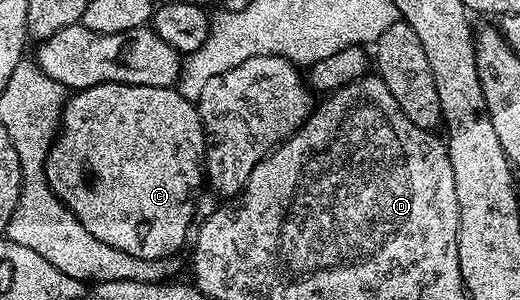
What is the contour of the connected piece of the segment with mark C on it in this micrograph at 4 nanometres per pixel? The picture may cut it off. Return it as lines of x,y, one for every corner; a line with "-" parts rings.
107,82
107,83
106,83
106,84
98,84
98,85
97,85
97,86
95,86
95,87
94,87
94,88
86,88
86,89
85,89
85,90
77,90
77,91
75,91
75,93
73,93
73,94
72,94
72,95
71,95
71,97
69,97
69,98
68,98
68,99
67,99
67,101
65,101
65,104
64,104
64,113
63,113
63,115
62,115
62,125
61,125
61,127
60,127
60,129
59,129
59,131
58,131
58,133
57,133
57,136
56,136
56,141
55,141
55,142
53,142
53,143
52,143
52,147
51,147
51,148
50,148
50,152
49,152
49,153
48,153
48,159
47,159
47,160
46,160
46,164
45,164
45,165
44,165
44,182
45,182
45,183
46,183
46,186
49,186
49,188
50,188
50,189
52,189
52,190
49,190
49,191
51,191
51,193
52,193
52,194
53,194
53,195
54,195
54,196
55,196
55,197
56,197
56,198
57,198
57,199
58,199
58,200
62,200
62,201
63,201
63,202
64,202
64,203
65,203
65,204
66,204
66,208
70,208
70,212
74,212
74,216
78,216
78,220
82,220
82,228
86,228
86,232
90,232
90,236
94,236
94,237
95,237
95,238
97,238
97,239
98,239
98,240
102,240
102,244
110,244
110,248
114,248
114,249
115,249
115,250
117,250
117,251
118,251
118,252
126,252
126,253
127,253
127,254
129,254
129,255
130,255
130,256
138,256
138,257
139,257
139,258
141,258
141,259
142,259
142,260
163,260
163,259
166,259
166,258
170,258
170,257
173,257
173,255
175,255
175,254
176,254
176,253
177,253
177,252
180,252
180,251
176,251
176,250
180,250
180,249
182,249
182,248
183,248
183,246
184,246
184,241
186,241
186,242
185,242
185,246
186,246
186,243
187,243
187,242
188,242
188,241
189,241
189,238
190,238
190,230
189,230
189,234
188,234
188,225
190,225
190,224
191,224
191,222
192,222
192,213
194,213
194,212
195,212
195,210
196,210
196,193
198,193
198,192
199,192
199,190
200,190
200,182
201,182
201,186
202,186
202,179
203,179
203,178
204,178
204,177
205,177
205,172
204,172
204,129
203,129
203,128
202,128
202,120
201,120
201,119
200,119
200,111
199,111
199,109
197,109
197,107
196,107
196,106
195,106
195,105
194,105
194,102
193,102
193,99
191,99
191,98
183,98
183,96
182,96
182,95
181,95
181,94
180,94
180,92
179,92
179,89
176,89
176,88
165,88
165,87
162,87
162,86
127,86
127,85
126,85
126,84
118,84
118,83
117,83
117,82

